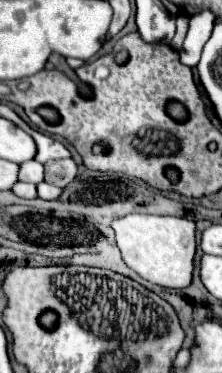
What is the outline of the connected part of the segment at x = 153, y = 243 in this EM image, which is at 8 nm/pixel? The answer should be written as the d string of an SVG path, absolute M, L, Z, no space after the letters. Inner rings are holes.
M128 214L112 222L116 244L122 252L122 260L144 280L164 288L186 288L192 282L194 252L196 252L196 224L176 216L150 216Z

